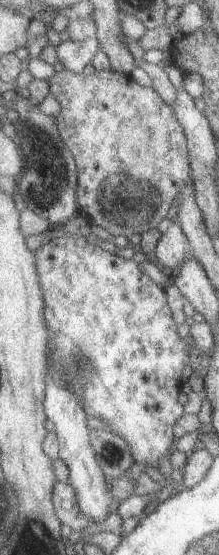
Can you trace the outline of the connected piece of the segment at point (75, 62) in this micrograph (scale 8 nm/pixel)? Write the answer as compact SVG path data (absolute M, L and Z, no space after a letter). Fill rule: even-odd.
M97 36L89 37L84 41L68 40L57 46L59 62L76 73L83 73L83 70L92 64L95 56L102 51L101 41Z

